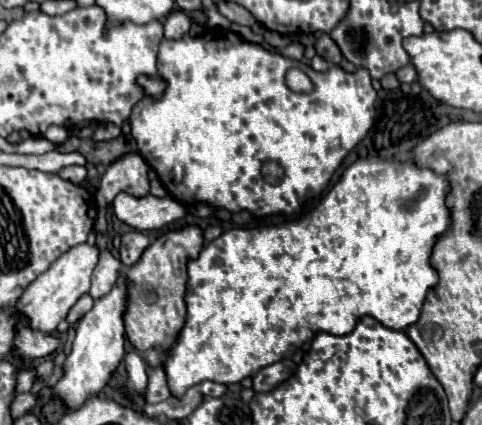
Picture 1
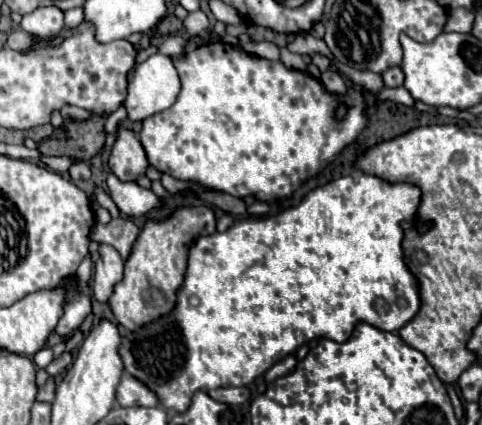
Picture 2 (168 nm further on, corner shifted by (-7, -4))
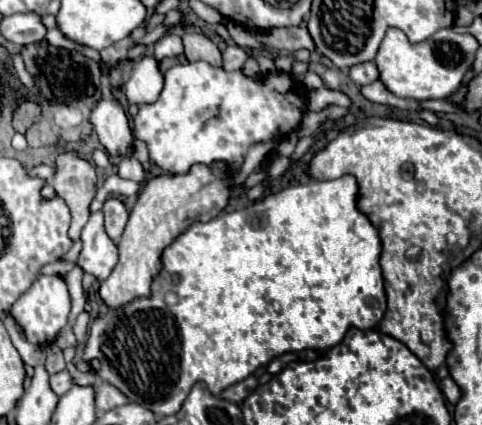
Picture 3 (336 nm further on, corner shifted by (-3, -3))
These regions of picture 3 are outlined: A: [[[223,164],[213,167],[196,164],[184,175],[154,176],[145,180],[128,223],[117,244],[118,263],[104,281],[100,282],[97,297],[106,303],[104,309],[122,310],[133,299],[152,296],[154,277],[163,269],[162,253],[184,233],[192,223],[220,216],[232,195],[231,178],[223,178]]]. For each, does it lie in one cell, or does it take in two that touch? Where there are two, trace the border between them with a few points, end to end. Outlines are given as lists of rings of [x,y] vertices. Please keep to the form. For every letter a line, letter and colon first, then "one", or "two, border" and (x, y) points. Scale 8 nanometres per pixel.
A: one

